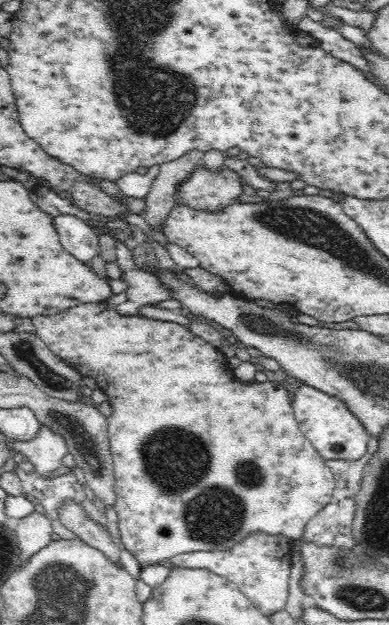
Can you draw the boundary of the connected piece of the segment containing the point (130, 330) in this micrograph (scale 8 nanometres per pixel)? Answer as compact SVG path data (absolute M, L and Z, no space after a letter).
M85 303L69 307L66 311L35 315L28 319L28 327L40 338L41 342L56 356L72 365L82 377L94 378L101 389L108 396L110 414L106 416L106 435L108 435L108 450L112 457L112 475L114 475L114 493L116 500L114 508L118 517L117 537L141 566L158 565L174 556L193 550L224 550L246 536L254 533L283 536L289 540L297 539L302 534L304 524L318 512L325 510L334 496L336 481L332 478L332 471L324 463L323 456L314 449L308 439L300 432L299 425L293 416L290 404L290 393L284 388L279 379L260 380L248 383L234 375L229 368L228 361L220 350L194 336L183 325L164 320L152 320L141 314L124 315L110 310L106 303Z

